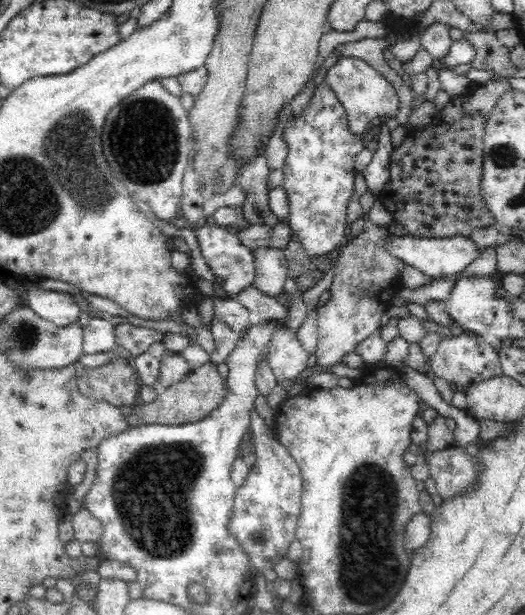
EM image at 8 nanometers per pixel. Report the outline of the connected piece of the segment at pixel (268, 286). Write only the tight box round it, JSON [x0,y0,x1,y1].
[255,249,289,297]

